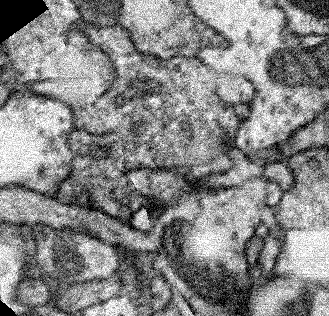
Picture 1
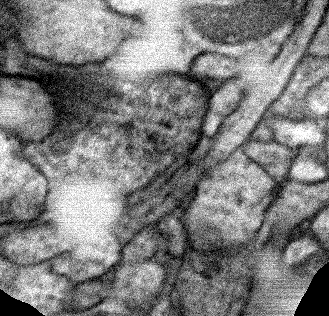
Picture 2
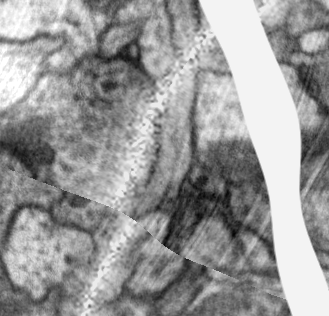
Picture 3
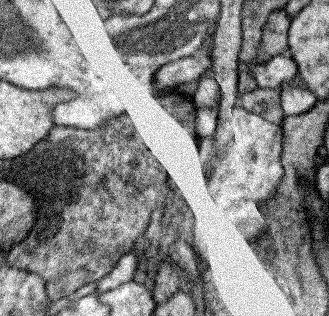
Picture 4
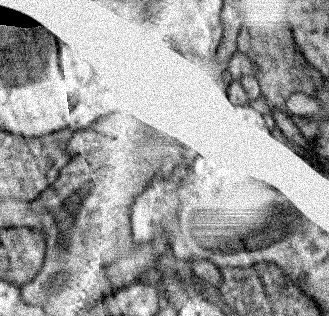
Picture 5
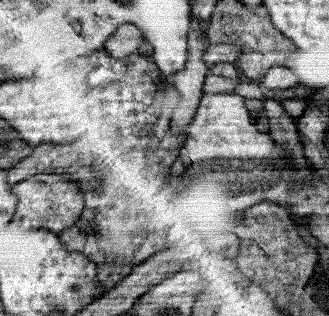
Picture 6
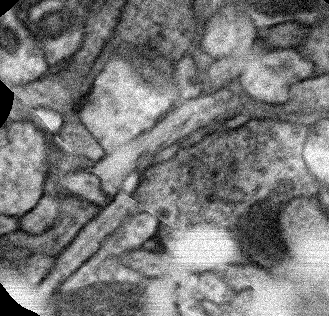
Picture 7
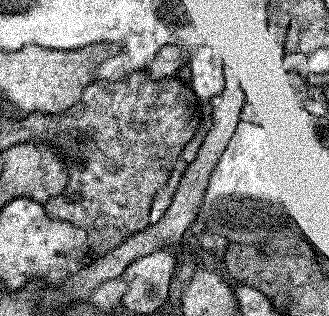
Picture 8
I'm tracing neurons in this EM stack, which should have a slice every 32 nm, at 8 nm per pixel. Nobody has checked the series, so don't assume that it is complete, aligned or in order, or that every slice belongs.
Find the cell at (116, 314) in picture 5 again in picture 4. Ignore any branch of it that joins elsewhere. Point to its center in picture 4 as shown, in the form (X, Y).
(132, 306)

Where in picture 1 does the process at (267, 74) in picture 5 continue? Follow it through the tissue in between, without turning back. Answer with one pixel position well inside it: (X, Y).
(312, 203)

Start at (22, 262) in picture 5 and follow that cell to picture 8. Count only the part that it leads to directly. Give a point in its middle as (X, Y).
(32, 170)

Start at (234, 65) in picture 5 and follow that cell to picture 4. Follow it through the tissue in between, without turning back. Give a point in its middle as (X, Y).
(284, 69)

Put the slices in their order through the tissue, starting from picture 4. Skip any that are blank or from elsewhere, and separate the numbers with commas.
4, 2, 7, 3, 8, 6, 1, 5

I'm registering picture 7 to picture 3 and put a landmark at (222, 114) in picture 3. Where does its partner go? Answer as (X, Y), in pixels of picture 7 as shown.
(126, 111)

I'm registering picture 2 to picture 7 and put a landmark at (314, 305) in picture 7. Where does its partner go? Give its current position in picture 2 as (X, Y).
(9, 35)

